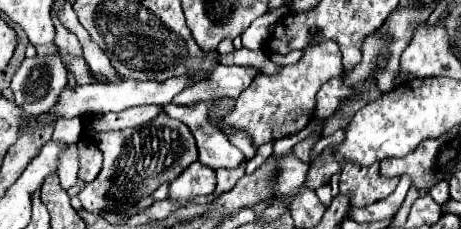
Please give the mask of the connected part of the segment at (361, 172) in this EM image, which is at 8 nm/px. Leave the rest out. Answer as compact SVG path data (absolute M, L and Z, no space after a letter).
M344 164L340 178L340 194L350 196L352 208L364 208L368 204L388 198L398 186L400 178L380 176L378 164L368 168L356 168L356 164Z

